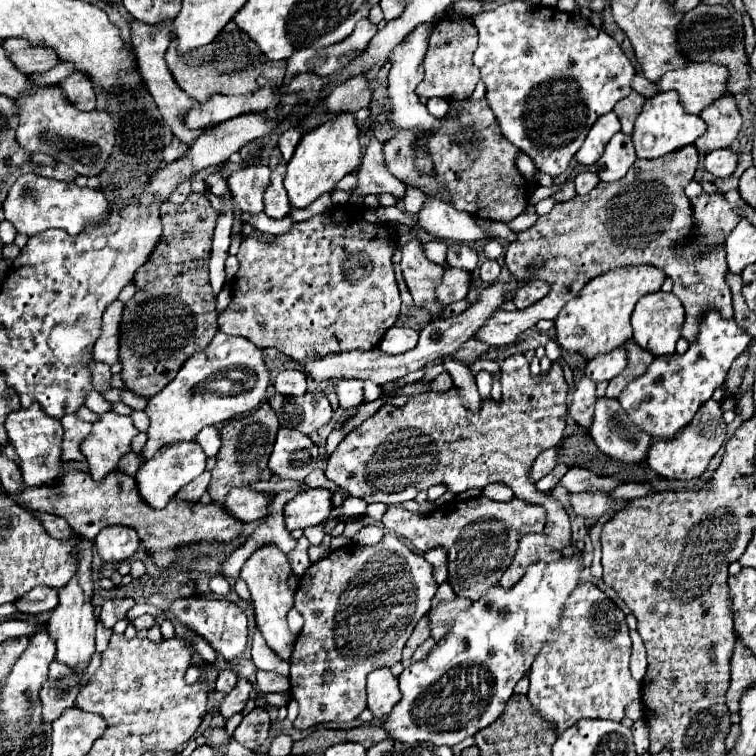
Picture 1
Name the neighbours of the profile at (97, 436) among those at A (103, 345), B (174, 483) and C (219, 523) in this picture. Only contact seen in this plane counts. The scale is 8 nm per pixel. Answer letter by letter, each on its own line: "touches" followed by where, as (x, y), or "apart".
A: apart
B: apart
C: touches (102, 478)

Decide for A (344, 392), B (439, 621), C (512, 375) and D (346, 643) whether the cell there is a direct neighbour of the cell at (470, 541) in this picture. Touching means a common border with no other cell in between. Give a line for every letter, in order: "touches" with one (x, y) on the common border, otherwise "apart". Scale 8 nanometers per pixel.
A: apart
B: touches (464, 597)
C: touches (525, 533)
D: touches (399, 537)

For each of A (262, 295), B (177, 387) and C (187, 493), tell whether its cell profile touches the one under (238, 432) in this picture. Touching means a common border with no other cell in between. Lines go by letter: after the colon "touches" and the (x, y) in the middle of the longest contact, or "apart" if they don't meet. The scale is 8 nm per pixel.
A: apart
B: touches (241, 415)
C: touches (209, 481)

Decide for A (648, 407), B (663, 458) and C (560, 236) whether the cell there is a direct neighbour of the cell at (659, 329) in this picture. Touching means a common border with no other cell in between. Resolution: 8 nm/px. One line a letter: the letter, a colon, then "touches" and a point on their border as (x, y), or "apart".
A: touches (664, 354)
B: apart
C: touches (683, 308)

